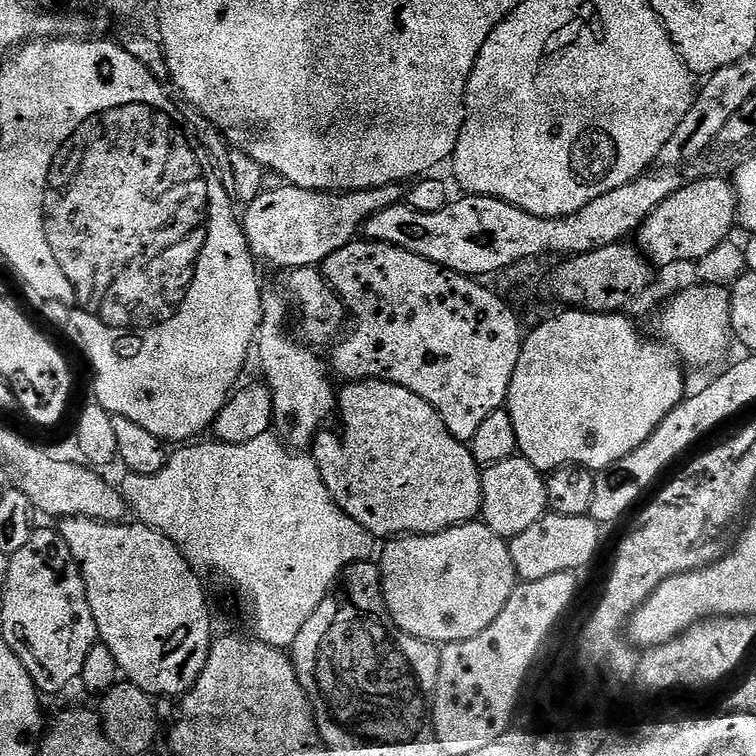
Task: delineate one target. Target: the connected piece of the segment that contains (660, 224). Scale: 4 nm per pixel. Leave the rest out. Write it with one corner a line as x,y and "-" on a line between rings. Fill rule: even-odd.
708,176
705,180
696,180
685,183
682,190
670,194
662,206
654,210
635,233
634,240
638,245
645,260
653,265
668,268
671,264
688,264
706,257
715,247
727,241
733,234
732,227
735,229
738,224
738,205
736,202
736,192
727,179
719,180
716,176

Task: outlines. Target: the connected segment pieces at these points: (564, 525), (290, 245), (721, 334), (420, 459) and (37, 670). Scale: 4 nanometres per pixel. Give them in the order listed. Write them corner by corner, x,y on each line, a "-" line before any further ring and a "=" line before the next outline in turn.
546,514
534,526
522,530
514,539
508,541
510,558
514,562
514,570
521,581
537,580
538,578
550,578
550,574
562,574
563,572
575,573
576,568
584,568
596,556
600,548
601,525
597,524
591,516
558,516
=
293,184
279,187
269,187
258,198
254,198
254,202
246,205
242,212
242,227
248,248
257,261
264,263
265,260
276,268
284,268
283,270
323,265
324,260
334,254
334,250
342,250
342,246
351,244
361,235
365,222
371,216
401,203
406,196
404,184
387,184
357,192
315,192
296,188
=
722,285
695,287
678,293
660,312
659,339
689,369
708,368
718,363
728,352
728,336
730,340
732,332
732,298
729,289
=
358,380
348,382
343,385
338,392
338,420
344,423
344,433
341,434
340,440
334,433
329,430
322,430
316,435
316,439
310,445
310,455
315,460
318,470
322,474
322,482
326,490
330,490
330,498
347,516
354,518
358,526
362,526
373,536
373,538
399,538
402,536
429,536
435,532
444,532
447,528
456,528
460,524
473,523
480,516
480,507
482,506
482,492
480,490
480,473
481,465
477,464
472,456
471,447
465,441
454,438
450,430
438,418
434,406
418,394
406,390
397,384
391,384
385,380
=
48,528
33,531
30,542
10,557
2,600
8,647
19,649
16,635
20,632
28,643
29,654
36,659
36,664
28,664
28,672
36,683
37,693
60,692
71,680
79,681
82,662
86,662
86,654
90,654
98,637
80,568
59,531
51,532

